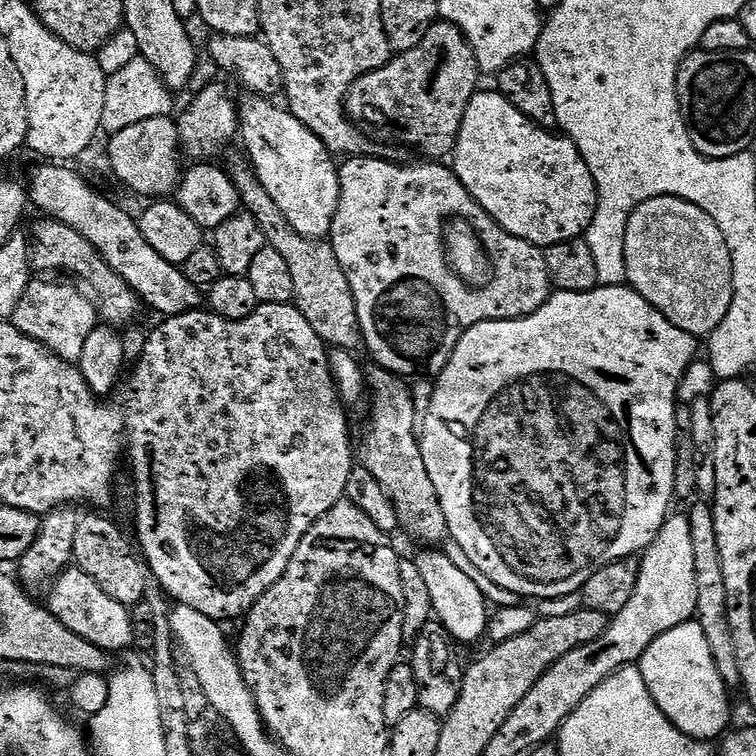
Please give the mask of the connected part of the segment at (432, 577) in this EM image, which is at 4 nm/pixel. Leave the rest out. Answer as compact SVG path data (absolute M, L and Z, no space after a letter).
M420 550L414 559L430 593L435 619L440 621L457 645L476 644L485 639L490 617L490 603L479 590L477 583L465 575L443 550Z

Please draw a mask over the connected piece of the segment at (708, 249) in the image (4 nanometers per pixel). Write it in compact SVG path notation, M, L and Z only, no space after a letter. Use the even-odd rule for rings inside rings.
M659 196L642 202L642 206L638 206L634 210L634 214L630 214L630 222L626 222L624 253L626 254L627 287L642 294L642 298L646 298L646 302L650 302L650 306L654 306L654 310L658 310L668 319L671 327L682 330L685 336L707 338L712 335L714 330L718 330L718 326L722 326L722 318L726 318L726 314L730 314L730 302L734 294L734 270L730 258L730 246L726 246L726 238L722 238L722 230L718 230L718 222L714 222L714 218L710 218L710 214L706 214L706 210L694 206L694 202L686 202L682 198L673 196Z

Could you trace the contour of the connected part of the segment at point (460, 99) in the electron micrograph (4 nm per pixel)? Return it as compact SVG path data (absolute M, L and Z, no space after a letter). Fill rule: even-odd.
M437 22L430 26L426 38L422 38L422 42L414 46L414 50L393 55L381 68L359 76L350 86L344 100L344 111L353 124L363 128L377 141L393 140L396 144L409 144L410 147L425 152L428 155L425 157L428 158L448 158L456 151L462 118L466 118L470 98L478 95L479 88L476 87L480 80L482 73L466 34L457 24Z

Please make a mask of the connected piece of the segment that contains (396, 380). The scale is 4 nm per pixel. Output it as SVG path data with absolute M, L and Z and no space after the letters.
M372 362L369 365L363 373L367 395L372 395L372 413L368 416L364 445L358 448L359 455L360 452L364 455L363 467L380 483L394 510L398 510L402 532L421 540L424 546L443 545L449 539L448 523L446 514L442 514L442 502L438 502L438 490L434 490L426 462L422 462L420 438L414 432L415 406L409 381L380 364Z

